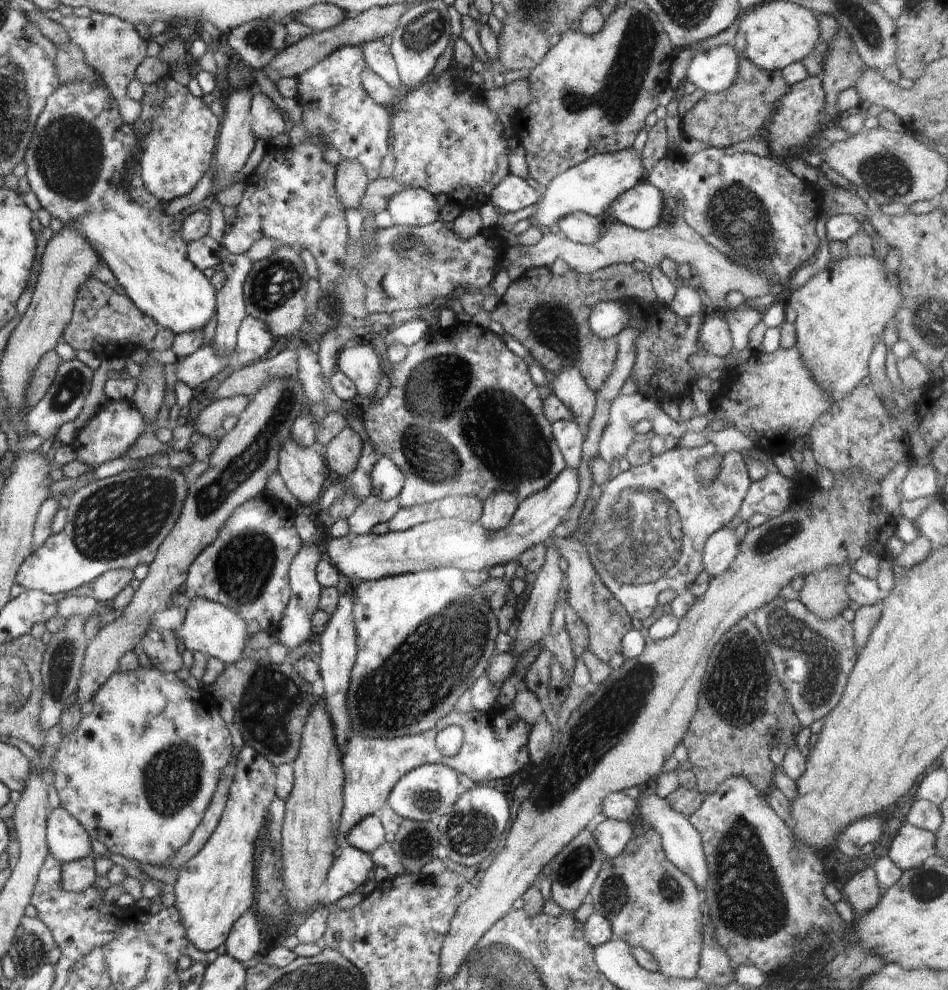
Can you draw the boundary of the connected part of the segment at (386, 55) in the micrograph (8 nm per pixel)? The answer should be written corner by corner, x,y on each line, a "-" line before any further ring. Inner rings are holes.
382,39
374,42
368,42
361,47
365,64
378,74
390,88
401,88
401,81
397,72
397,67
392,54
390,54
389,46
386,46

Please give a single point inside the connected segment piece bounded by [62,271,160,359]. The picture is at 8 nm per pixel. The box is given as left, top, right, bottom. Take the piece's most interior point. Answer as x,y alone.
108,323

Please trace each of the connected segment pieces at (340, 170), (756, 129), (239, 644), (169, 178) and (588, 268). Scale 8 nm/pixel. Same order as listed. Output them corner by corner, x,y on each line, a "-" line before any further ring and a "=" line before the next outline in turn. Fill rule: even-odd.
343,159
335,167
335,190
344,209
359,209
368,184
368,176
360,164
=
739,53
738,58
740,58
738,80
722,92
706,93
680,118
683,135
686,138
706,142
716,149
725,149
735,143
764,136
766,124
772,120
776,112
778,100
789,92
790,86
784,81
780,70
764,71
=
197,597
190,600
190,606
184,611
184,615
184,622
176,626
175,633
187,650
192,653
198,651
205,658
218,658
225,665
233,664
243,658
242,652
249,640
248,630
246,622
236,612
220,603
=
170,76
161,79
159,83
146,86
140,104
142,112
134,124
134,130
140,140
138,158
140,178
143,180
144,188
165,203
188,196
210,169
220,130
220,118
214,116
211,108
200,98
193,96
187,87
181,86
=
682,214
678,220
670,223
670,226
640,231
630,226
625,226
615,220
606,222
607,230
602,238
593,240
590,245
582,245
574,243
571,240
560,238
548,230
544,234
536,246
522,246
515,241
512,245
505,248
504,257
500,260
496,258
496,272
506,270
509,266
519,266
525,271
534,267
552,267
558,258
562,258
570,271
575,273
590,274
596,270
600,270
612,264
632,264
639,260
643,262
647,268
659,267
660,262
664,258
674,260
677,265
687,264
692,268
692,273
700,280
700,291
704,290
713,305
716,314
722,314
729,308
725,301
729,292
739,291
746,299
756,298
756,296
764,296
777,289
777,285
771,285
770,280
764,274
756,274
756,272
748,272
742,268
740,264
724,258
724,254
718,250
714,250
710,244
706,244
704,240
693,232
692,228
684,222

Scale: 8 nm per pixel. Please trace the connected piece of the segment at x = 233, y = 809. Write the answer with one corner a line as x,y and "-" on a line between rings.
244,745
238,754
236,774
216,830
200,852
178,869
176,884
170,888
176,897
174,908
178,910
188,942
200,952
224,947
236,920
254,909
254,852
256,841
269,822
268,808
277,796
275,789
275,767
266,757

